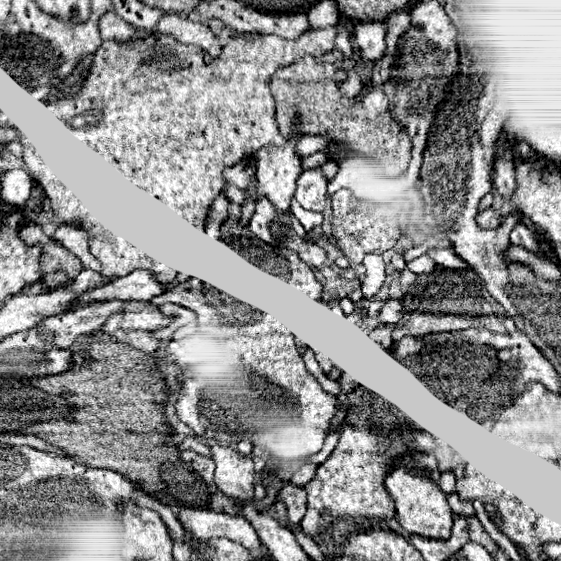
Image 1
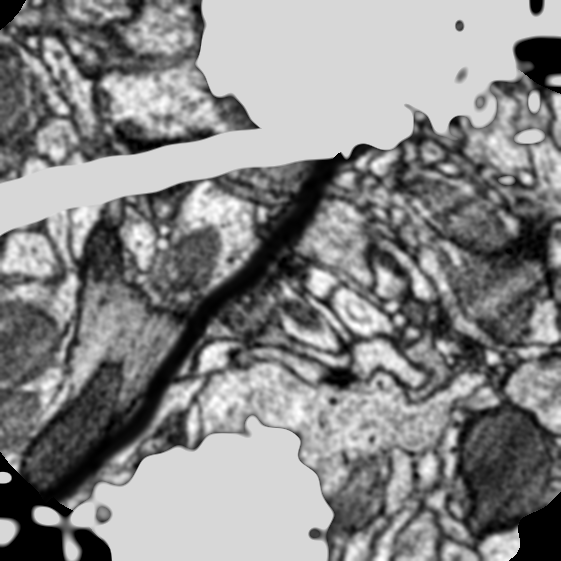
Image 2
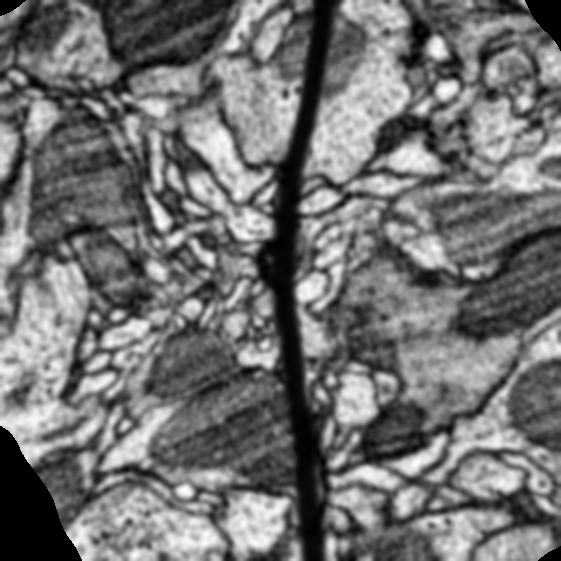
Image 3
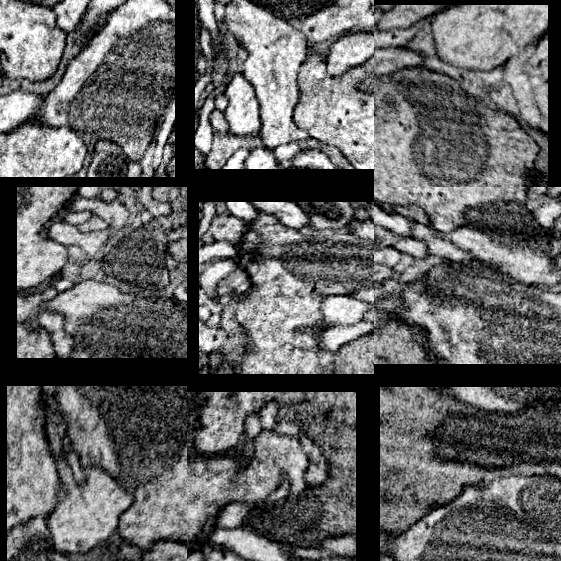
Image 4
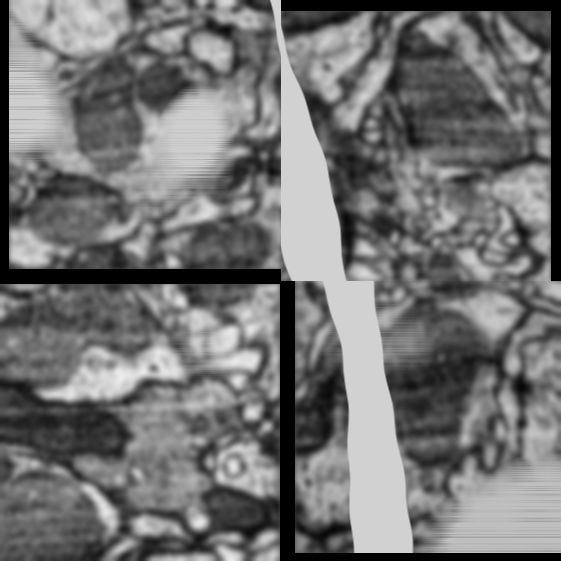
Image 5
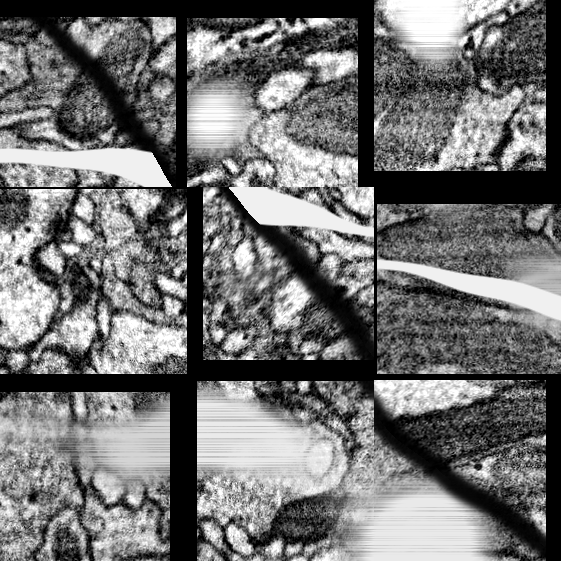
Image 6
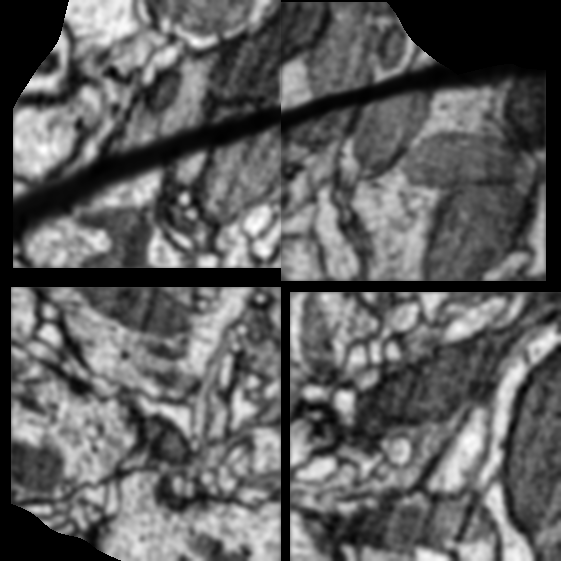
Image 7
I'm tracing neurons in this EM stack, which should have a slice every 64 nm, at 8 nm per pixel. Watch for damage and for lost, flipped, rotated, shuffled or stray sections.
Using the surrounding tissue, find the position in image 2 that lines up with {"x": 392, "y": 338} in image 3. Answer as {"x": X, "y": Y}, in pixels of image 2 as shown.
{"x": 149, "y": 303}

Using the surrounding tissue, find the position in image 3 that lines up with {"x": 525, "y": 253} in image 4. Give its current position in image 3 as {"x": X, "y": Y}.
{"x": 434, "y": 149}

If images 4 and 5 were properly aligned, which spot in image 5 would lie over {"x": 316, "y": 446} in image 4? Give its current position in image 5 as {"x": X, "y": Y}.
{"x": 206, "y": 446}

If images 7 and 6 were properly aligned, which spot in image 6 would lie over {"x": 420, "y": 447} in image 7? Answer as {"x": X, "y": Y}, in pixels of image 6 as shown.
{"x": 160, "y": 110}

